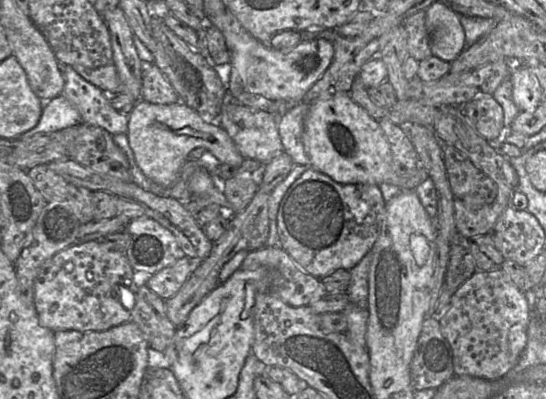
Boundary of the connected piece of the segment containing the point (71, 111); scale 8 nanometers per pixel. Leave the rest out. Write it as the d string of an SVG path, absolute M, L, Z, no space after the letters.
M59 95L44 102L37 125L16 139L26 140L36 134L53 133L80 123L83 122L77 108L67 98Z

